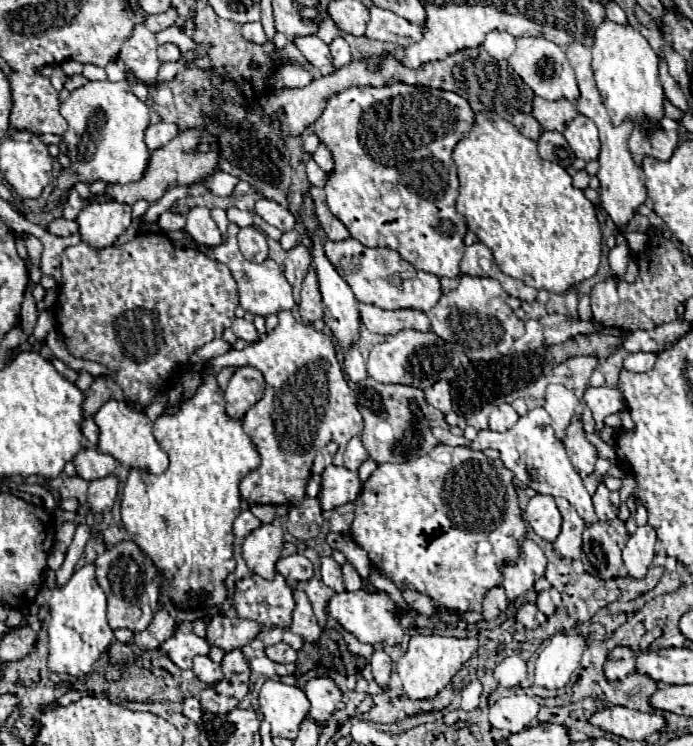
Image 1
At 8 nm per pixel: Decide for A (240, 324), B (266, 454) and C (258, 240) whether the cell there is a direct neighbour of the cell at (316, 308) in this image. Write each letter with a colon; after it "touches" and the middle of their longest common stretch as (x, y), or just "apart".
A: apart
B: touches (303, 321)
C: apart

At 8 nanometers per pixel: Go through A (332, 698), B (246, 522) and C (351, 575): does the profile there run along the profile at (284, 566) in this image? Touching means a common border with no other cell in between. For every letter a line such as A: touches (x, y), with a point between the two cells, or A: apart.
A: apart
B: apart
C: apart

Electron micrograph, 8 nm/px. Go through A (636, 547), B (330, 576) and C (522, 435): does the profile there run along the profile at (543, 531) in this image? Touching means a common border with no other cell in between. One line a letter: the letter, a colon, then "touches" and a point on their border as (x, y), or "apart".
A: apart
B: apart
C: touches (546, 494)

